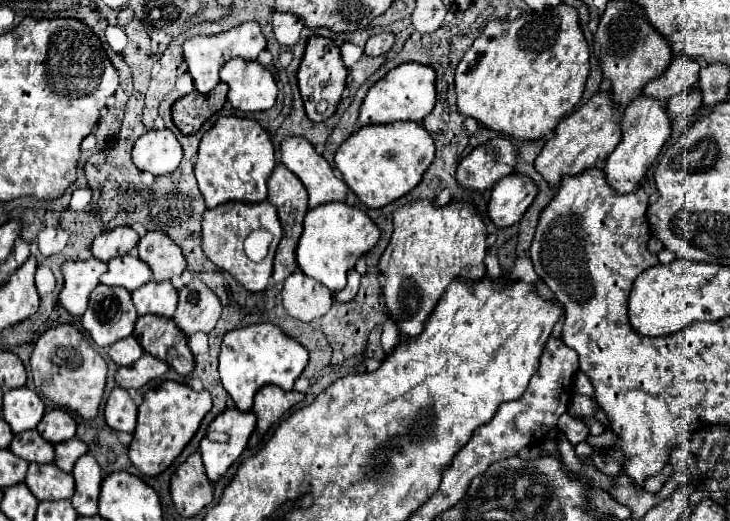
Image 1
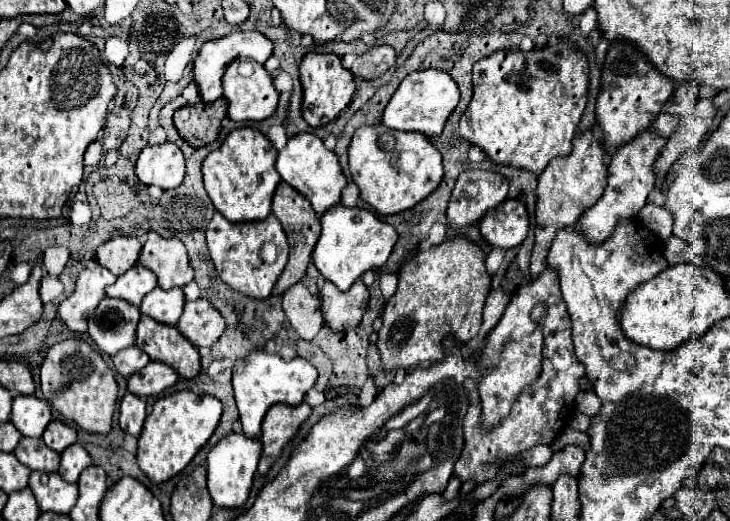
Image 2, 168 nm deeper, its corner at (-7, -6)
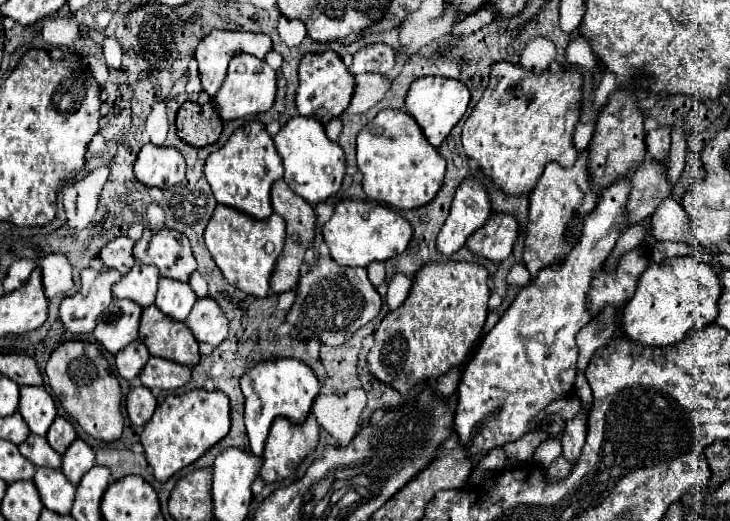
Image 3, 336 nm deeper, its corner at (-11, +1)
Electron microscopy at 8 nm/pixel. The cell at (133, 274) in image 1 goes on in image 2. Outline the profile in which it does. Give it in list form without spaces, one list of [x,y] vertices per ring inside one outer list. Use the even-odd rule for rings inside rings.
[[[134,265],[124,275],[120,275],[114,285],[106,287],[106,295],[112,299],[124,299],[134,307],[140,307],[144,295],[150,293],[156,285],[156,275],[152,271],[142,265]]]

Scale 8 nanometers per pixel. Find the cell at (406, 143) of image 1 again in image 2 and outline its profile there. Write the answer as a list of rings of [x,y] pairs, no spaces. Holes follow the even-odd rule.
[[[382,123],[362,125],[352,137],[348,157],[352,179],[360,189],[360,199],[368,203],[376,213],[392,215],[412,209],[438,187],[442,181],[442,157],[426,135],[410,131],[392,131],[396,137],[394,151],[382,151],[376,145],[376,139],[384,131],[386,127]]]

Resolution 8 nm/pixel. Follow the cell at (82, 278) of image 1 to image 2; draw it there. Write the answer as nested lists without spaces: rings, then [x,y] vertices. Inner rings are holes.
[[[100,265],[96,269],[84,269],[78,275],[76,291],[58,305],[58,315],[70,331],[86,333],[88,317],[104,299],[104,287],[112,285],[114,281],[116,275],[112,275],[108,269]]]

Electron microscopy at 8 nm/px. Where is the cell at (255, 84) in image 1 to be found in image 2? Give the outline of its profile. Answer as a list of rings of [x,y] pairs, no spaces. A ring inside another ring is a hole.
[[[252,59],[232,61],[222,77],[222,89],[224,89],[224,97],[228,101],[228,117],[232,121],[264,121],[276,111],[278,93],[272,85],[272,77],[264,69],[264,65],[260,65]]]

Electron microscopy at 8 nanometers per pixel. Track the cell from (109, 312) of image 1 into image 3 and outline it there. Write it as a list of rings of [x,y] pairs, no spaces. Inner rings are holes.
[[[114,298],[112,304],[98,316],[94,338],[112,354],[126,348],[138,338],[142,308],[132,300]]]

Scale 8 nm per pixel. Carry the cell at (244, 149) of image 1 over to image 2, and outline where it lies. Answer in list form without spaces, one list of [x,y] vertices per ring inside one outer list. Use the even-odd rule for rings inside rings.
[[[250,127],[234,129],[220,149],[212,151],[202,163],[204,187],[212,199],[216,211],[228,221],[260,221],[270,215],[272,195],[280,183],[280,175],[274,169],[276,149],[258,131]]]

